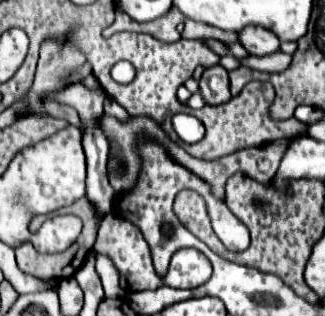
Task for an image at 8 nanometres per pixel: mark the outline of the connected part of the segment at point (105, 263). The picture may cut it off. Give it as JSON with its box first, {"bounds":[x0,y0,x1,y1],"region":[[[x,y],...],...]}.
{"bounds":[95,256,126,298],"region":[[[97,256],[95,270],[101,278],[106,298],[123,298],[126,295],[126,292],[119,288],[119,272],[115,270],[113,262],[107,256]]]}

